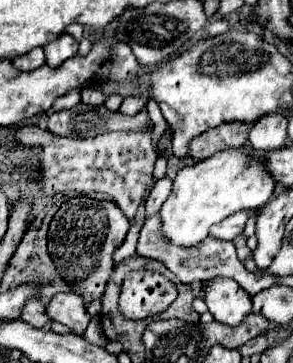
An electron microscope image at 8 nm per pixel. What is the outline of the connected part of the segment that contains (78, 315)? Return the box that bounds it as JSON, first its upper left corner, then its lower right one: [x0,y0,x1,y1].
[45,291,89,335]

